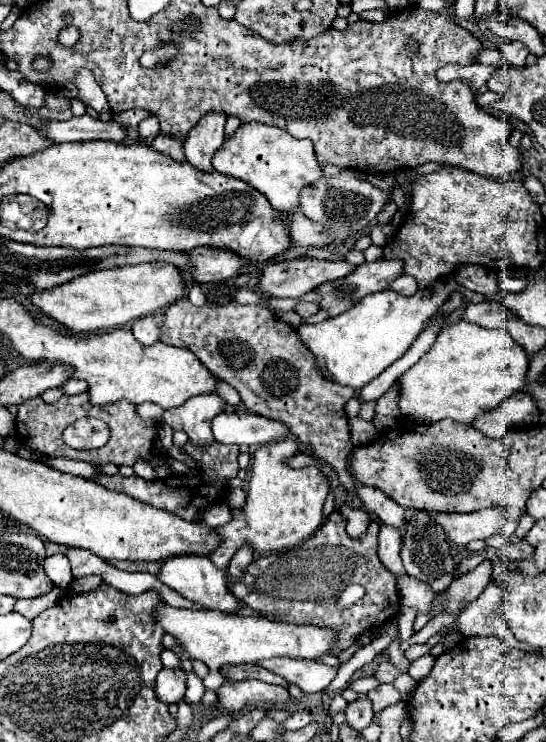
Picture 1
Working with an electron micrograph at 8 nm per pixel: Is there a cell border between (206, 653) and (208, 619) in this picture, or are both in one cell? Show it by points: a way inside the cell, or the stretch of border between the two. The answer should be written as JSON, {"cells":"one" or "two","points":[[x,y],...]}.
{"cells":"one","points":[[203,636]]}

